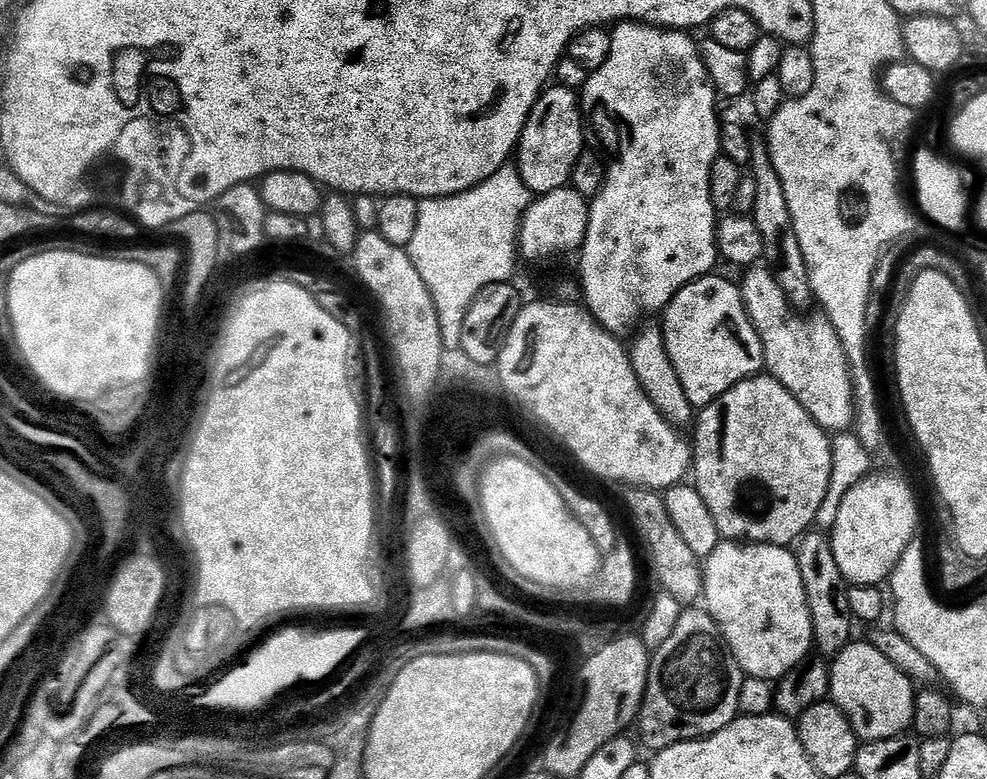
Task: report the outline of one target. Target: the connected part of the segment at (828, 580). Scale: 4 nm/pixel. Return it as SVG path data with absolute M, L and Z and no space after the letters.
M809 531L799 541L796 560L798 570L802 570L802 582L808 595L815 651L821 657L834 658L853 639L854 621L850 610L850 598L848 597L849 585L844 579L842 570L838 570L838 562L834 558L829 533L816 531Z

